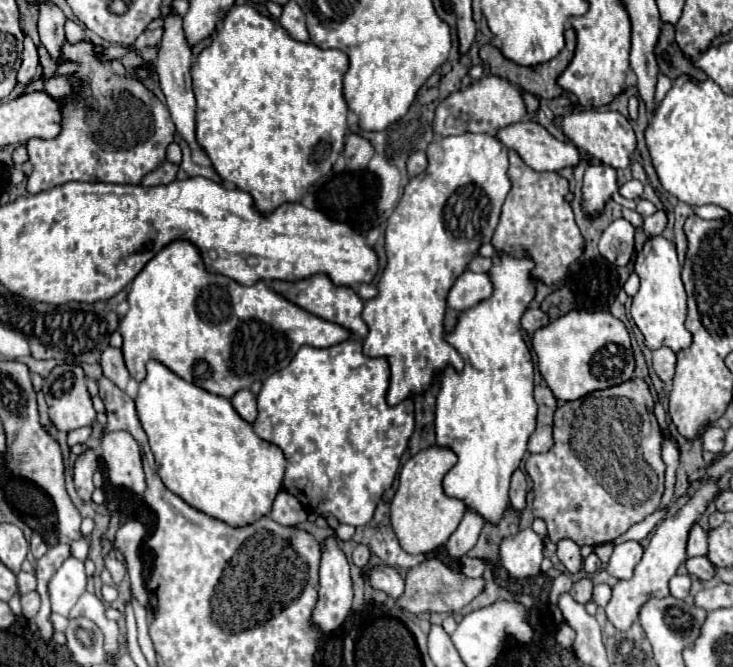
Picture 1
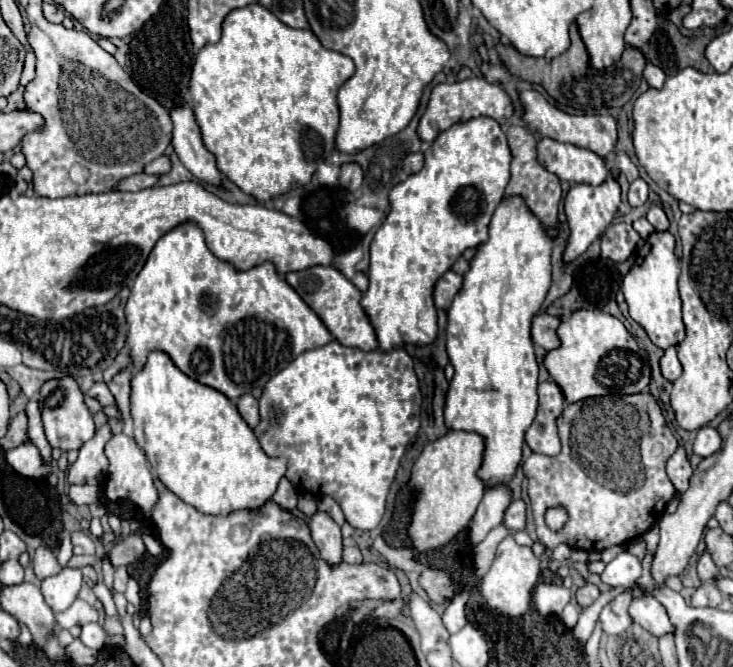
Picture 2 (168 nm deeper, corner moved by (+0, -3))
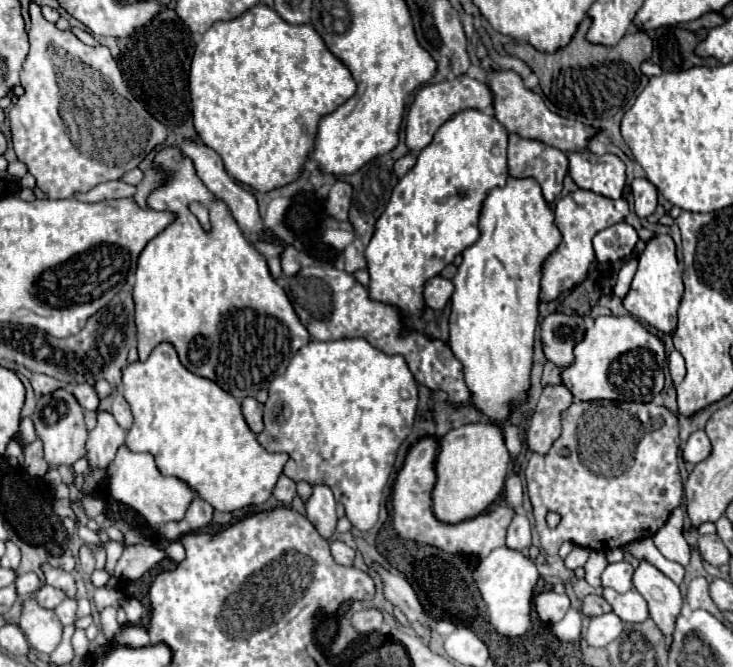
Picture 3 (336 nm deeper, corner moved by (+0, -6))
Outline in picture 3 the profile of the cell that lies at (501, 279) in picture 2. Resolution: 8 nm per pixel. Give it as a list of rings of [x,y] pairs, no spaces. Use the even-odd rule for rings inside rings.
[[[507,177],[507,183],[503,187],[495,187],[487,193],[485,201],[483,201],[483,209],[481,209],[481,217],[479,217],[479,231],[481,237],[475,245],[467,247],[463,251],[463,263],[457,269],[457,275],[453,277],[453,297],[451,297],[451,317],[449,317],[449,345],[455,353],[455,357],[463,363],[463,371],[465,371],[465,383],[471,389],[471,403],[473,407],[481,409],[485,415],[491,417],[491,421],[501,423],[505,417],[509,417],[509,413],[521,403],[521,399],[525,397],[525,391],[529,389],[529,377],[531,377],[531,365],[533,365],[533,335],[535,335],[535,325],[537,325],[537,317],[539,317],[539,285],[541,285],[541,265],[543,261],[549,257],[549,253],[553,253],[553,249],[557,249],[557,245],[561,243],[561,233],[557,229],[557,225],[553,223],[553,211],[549,207],[549,203],[543,199],[541,187],[533,177],[525,177],[525,179],[517,179],[517,177]]]

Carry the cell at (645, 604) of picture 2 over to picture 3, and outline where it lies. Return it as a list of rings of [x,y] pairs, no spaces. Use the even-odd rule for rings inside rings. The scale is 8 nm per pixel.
[[[603,587],[601,595],[613,607],[613,613],[625,623],[641,623],[649,617],[645,599],[635,589],[627,591],[627,593],[619,593],[615,589]]]

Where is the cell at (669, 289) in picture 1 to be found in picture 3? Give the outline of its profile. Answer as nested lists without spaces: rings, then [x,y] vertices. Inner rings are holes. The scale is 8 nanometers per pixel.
[[[657,235],[647,243],[645,251],[641,253],[637,273],[621,303],[631,315],[645,321],[653,329],[661,333],[671,333],[677,327],[677,309],[679,309],[681,295],[683,295],[683,281],[681,281],[681,269],[675,257],[673,239],[669,235]]]

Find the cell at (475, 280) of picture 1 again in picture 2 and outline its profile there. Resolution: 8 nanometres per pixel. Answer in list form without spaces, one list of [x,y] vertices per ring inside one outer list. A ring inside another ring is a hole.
[[[447,272],[443,274],[443,278],[439,278],[437,286],[435,286],[435,306],[437,308],[443,308],[447,310],[453,302],[453,298],[457,296],[457,290],[461,290],[461,282],[463,282],[463,276],[461,274],[455,274],[455,272]]]

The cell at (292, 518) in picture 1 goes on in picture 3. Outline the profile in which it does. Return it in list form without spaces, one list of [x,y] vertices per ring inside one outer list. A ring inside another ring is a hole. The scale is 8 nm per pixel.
[[[281,475],[279,481],[277,481],[277,485],[275,485],[275,489],[273,489],[273,497],[275,497],[279,503],[283,503],[283,505],[291,505],[291,501],[293,501],[295,495],[297,495],[297,491],[295,491],[295,481],[291,481],[289,477]]]

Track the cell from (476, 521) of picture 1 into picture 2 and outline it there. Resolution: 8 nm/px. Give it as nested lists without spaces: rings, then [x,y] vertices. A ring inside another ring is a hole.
[[[499,486],[485,492],[467,530],[467,540],[471,542],[471,546],[477,546],[489,534],[489,530],[501,524],[507,506],[509,506],[507,486]]]

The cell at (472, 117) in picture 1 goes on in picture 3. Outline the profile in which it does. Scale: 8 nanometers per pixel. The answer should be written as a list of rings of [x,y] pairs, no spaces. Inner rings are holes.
[[[459,75],[451,81],[441,81],[441,83],[431,83],[425,85],[417,91],[415,101],[407,113],[407,125],[405,125],[405,145],[409,147],[409,151],[417,153],[423,147],[429,145],[429,141],[433,141],[435,131],[455,113],[463,111],[463,109],[479,109],[479,111],[489,111],[493,105],[493,95],[489,91],[489,87],[477,79],[471,79],[467,75]]]

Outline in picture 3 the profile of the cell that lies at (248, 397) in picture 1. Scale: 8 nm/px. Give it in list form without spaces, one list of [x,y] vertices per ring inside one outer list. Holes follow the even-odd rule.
[[[245,397],[241,405],[243,405],[243,415],[247,425],[251,427],[253,433],[259,435],[263,431],[263,405],[253,397]]]

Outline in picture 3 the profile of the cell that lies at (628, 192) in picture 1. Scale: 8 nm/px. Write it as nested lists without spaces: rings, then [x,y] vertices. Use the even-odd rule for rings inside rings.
[[[641,177],[631,183],[631,191],[635,199],[635,213],[639,217],[649,217],[657,207],[657,187]]]

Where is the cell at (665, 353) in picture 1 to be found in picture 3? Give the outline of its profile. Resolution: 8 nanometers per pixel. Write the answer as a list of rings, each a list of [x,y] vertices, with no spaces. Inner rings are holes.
[[[671,351],[671,355],[669,355],[669,373],[671,373],[671,379],[675,385],[679,385],[687,373],[685,359],[681,357],[679,351]]]

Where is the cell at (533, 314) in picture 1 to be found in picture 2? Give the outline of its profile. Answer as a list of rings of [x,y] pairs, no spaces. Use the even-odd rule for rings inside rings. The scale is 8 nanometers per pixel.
[[[537,314],[531,322],[531,338],[535,344],[543,346],[545,350],[553,350],[559,346],[559,338],[555,334],[559,326],[559,318],[549,314]]]

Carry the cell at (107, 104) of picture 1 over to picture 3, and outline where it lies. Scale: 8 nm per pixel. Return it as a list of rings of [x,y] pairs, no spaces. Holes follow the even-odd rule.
[[[31,3],[29,15],[31,49],[19,73],[25,93],[9,111],[11,143],[17,159],[29,167],[29,173],[37,179],[37,187],[47,193],[49,199],[71,199],[77,191],[85,193],[99,183],[119,179],[123,173],[135,169],[147,153],[165,143],[167,129],[153,115],[149,115],[139,101],[131,97],[117,61],[111,57],[107,47],[89,47],[81,43],[71,31],[57,29],[53,23],[45,21],[37,3]]]

